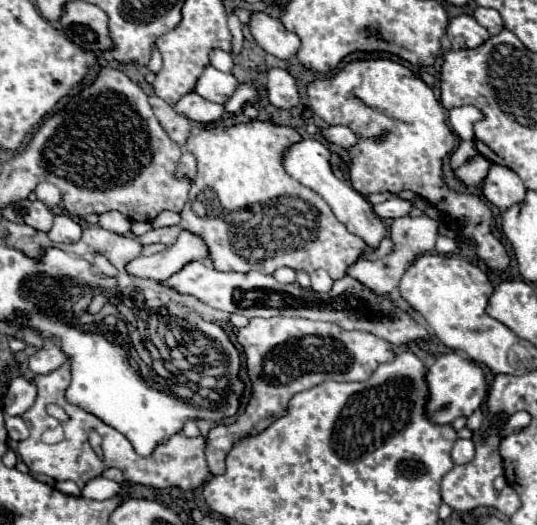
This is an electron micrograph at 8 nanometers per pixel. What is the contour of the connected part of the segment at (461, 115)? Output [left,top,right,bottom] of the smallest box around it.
[450,106,484,140]

